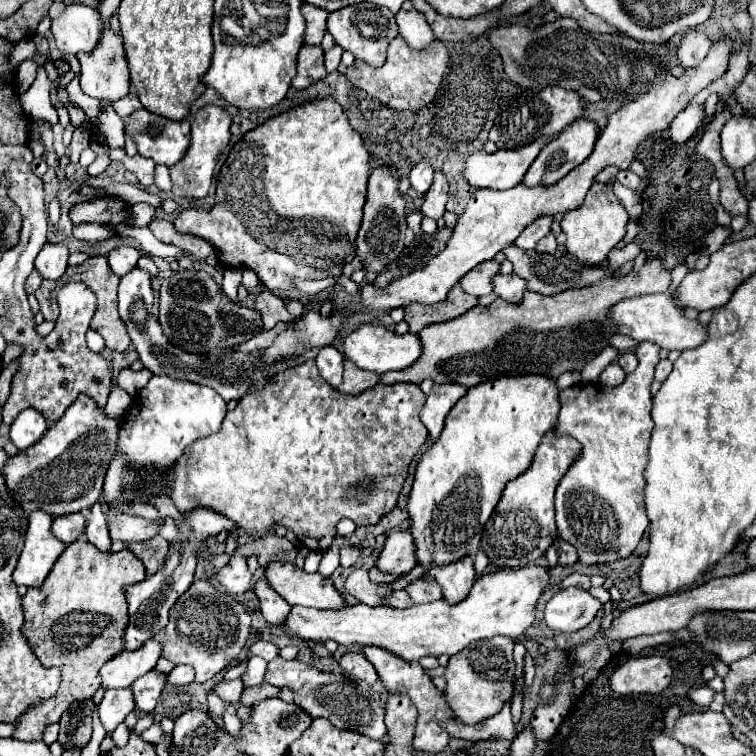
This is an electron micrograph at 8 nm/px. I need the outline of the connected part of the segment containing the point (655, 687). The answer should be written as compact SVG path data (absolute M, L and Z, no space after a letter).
M665 657L629 659L611 675L611 689L619 695L657 695L672 681L672 668Z

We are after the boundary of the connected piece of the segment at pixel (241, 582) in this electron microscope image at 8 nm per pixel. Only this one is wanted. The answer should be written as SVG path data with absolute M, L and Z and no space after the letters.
M235 553L231 557L231 561L217 571L215 579L229 591L229 593L245 593L247 589L251 589L251 581L253 581L253 575L247 567L247 557Z

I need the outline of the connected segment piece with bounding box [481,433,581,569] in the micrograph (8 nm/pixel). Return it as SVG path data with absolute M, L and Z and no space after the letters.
M547 433L537 447L529 469L507 483L481 539L481 549L499 569L521 569L533 565L549 549L557 537L553 493L559 479L569 469L569 463L579 455L579 449L581 445L573 437L553 437L553 433Z

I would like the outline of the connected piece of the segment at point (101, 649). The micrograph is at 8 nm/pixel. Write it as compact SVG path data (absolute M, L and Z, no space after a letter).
M77 539L73 541L57 559L55 567L51 569L49 577L45 579L45 583L37 589L29 589L27 595L23 597L23 611L25 611L25 623L23 623L23 635L27 637L29 645L33 647L37 659L41 661L43 667L57 667L61 669L61 687L57 691L55 697L39 703L37 707L31 707L21 719L19 719L19 727L15 729L13 737L19 741L41 741L43 729L49 723L57 723L61 719L61 715L79 701L91 699L95 695L95 691L101 687L101 679L99 669L113 659L115 655L119 655L123 651L121 647L121 637L123 631L127 627L127 605L123 601L125 589L131 583L137 583L141 579L145 579L145 567L141 563L141 559L137 559L129 549L119 551L119 553L101 553L99 549L95 549L95 545L89 545L89 541L85 539Z

